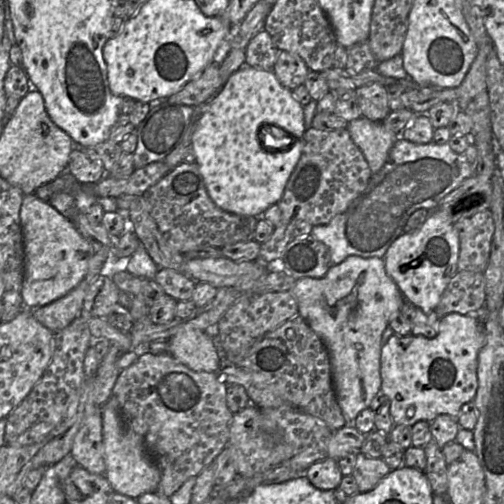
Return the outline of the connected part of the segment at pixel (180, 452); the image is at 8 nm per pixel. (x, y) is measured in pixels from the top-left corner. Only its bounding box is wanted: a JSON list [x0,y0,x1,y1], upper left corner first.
[112,353,233,497]

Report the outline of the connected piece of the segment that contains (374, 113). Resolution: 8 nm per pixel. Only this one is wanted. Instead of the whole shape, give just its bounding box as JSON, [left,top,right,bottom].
[355,83,390,122]

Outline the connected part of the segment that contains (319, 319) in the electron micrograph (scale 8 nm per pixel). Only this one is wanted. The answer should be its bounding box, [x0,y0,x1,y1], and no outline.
[291,256,404,426]

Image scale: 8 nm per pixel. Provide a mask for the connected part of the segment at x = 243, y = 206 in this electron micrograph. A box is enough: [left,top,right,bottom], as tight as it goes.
[191,66,305,217]

